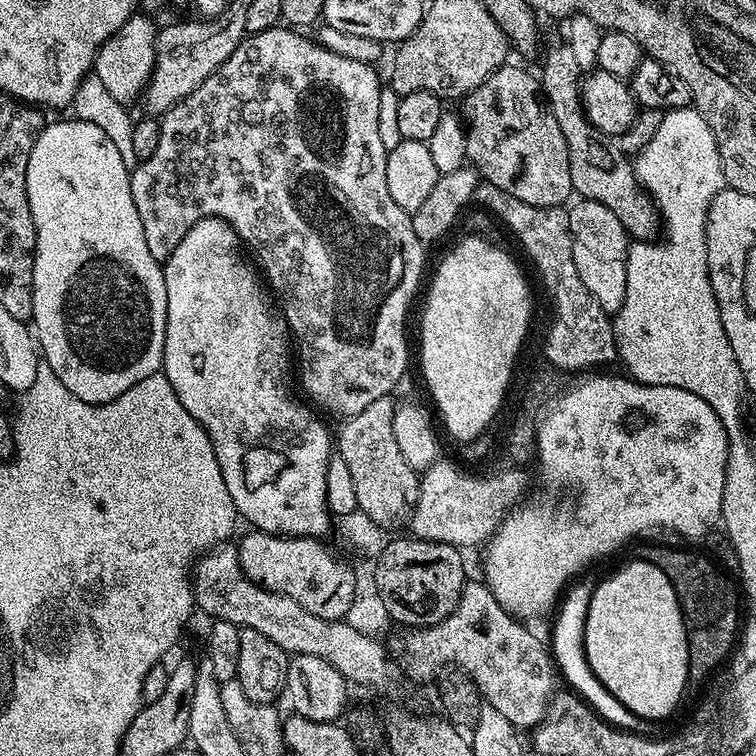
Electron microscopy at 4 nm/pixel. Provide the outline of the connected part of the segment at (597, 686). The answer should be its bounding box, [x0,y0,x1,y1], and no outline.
[556,574,654,737]

